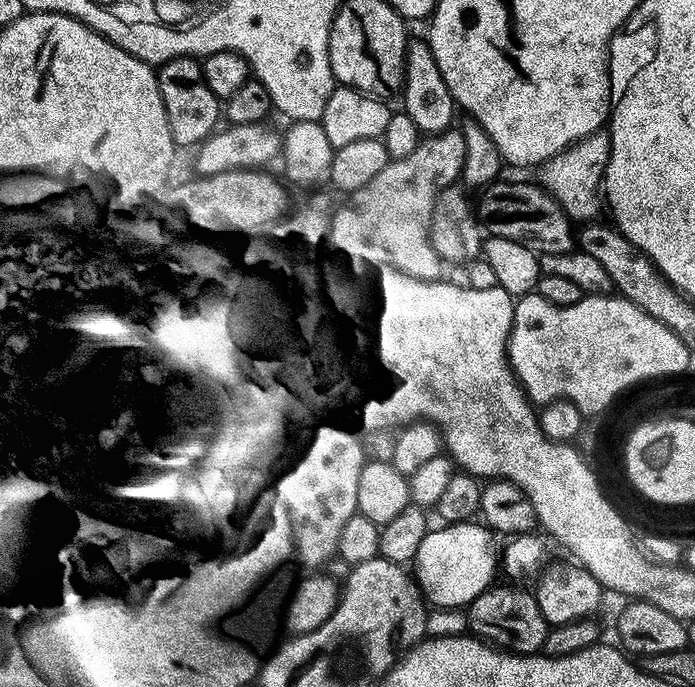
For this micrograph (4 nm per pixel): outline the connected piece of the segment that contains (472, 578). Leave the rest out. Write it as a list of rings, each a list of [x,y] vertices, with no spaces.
[[[480,522],[444,524],[439,527],[433,527],[418,548],[414,561],[416,582],[429,605],[464,610],[474,603],[478,594],[493,587],[495,580],[492,579],[496,572],[498,576],[497,537],[491,528]]]

